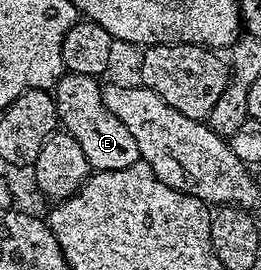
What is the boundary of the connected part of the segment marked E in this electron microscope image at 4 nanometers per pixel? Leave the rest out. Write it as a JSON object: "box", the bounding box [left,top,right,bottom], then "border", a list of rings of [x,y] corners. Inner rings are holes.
{"box":[52,72,139,172],"border":[[[66,72],[54,85],[52,95],[61,127],[80,142],[80,150],[84,150],[84,158],[88,158],[91,169],[99,172],[124,170],[124,166],[139,163],[136,138],[132,138],[128,126],[124,126],[108,106],[104,106],[102,84],[95,77]]]}

